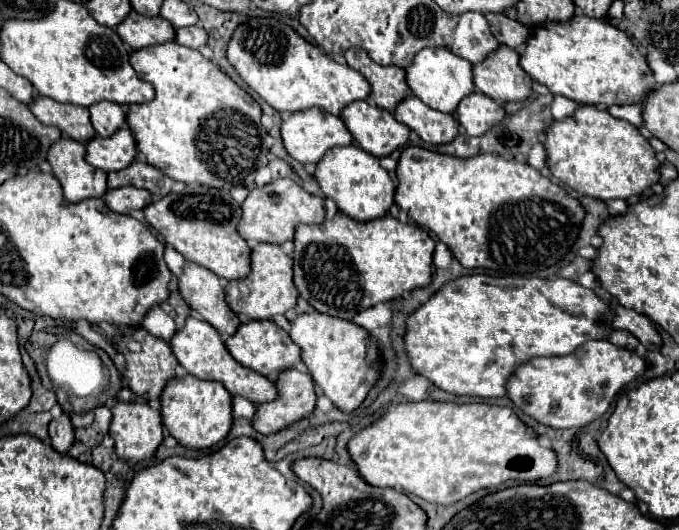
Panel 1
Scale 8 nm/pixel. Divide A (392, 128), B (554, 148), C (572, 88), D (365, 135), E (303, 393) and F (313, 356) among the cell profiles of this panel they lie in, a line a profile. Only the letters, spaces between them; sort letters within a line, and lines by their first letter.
A D
B
C
E
F

